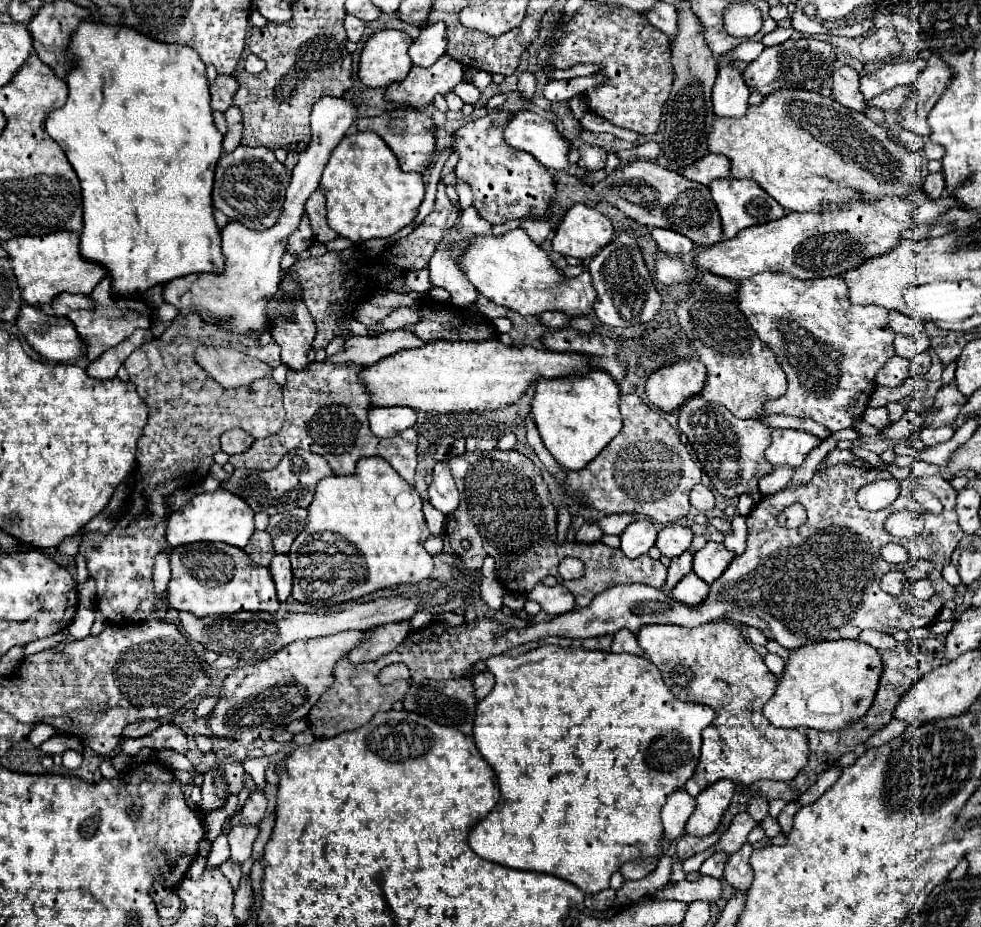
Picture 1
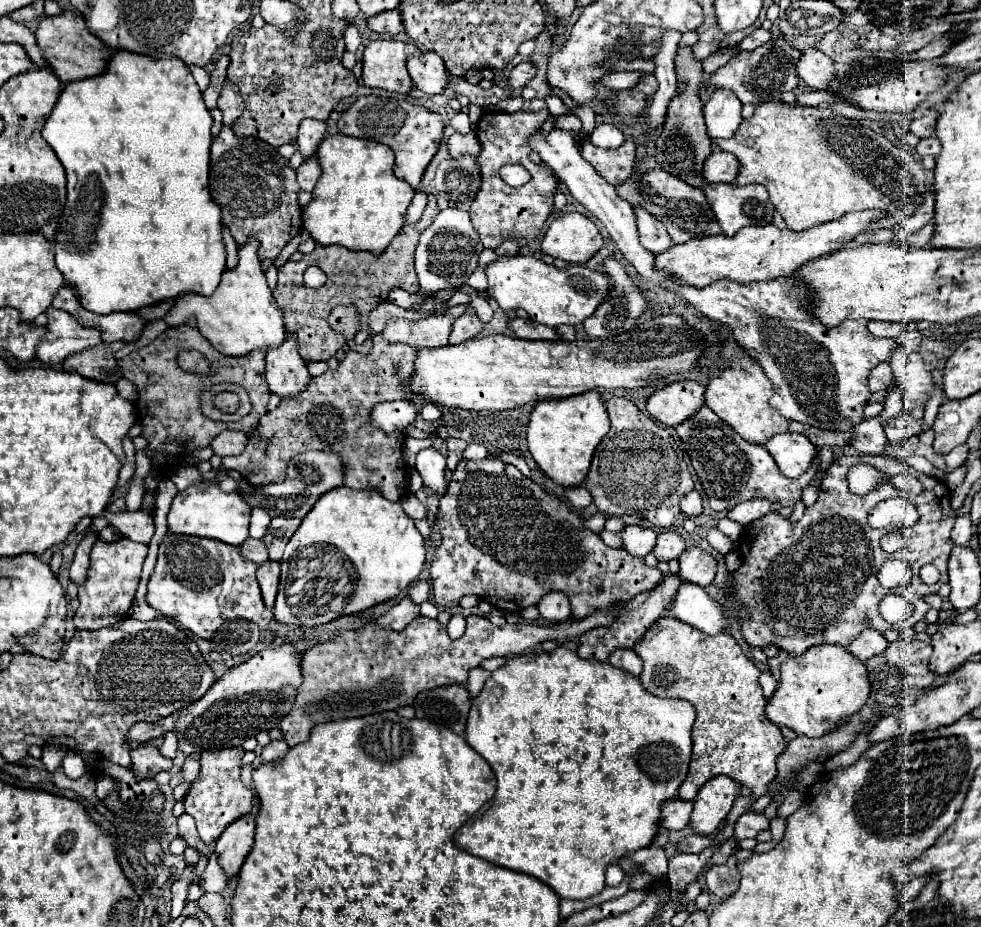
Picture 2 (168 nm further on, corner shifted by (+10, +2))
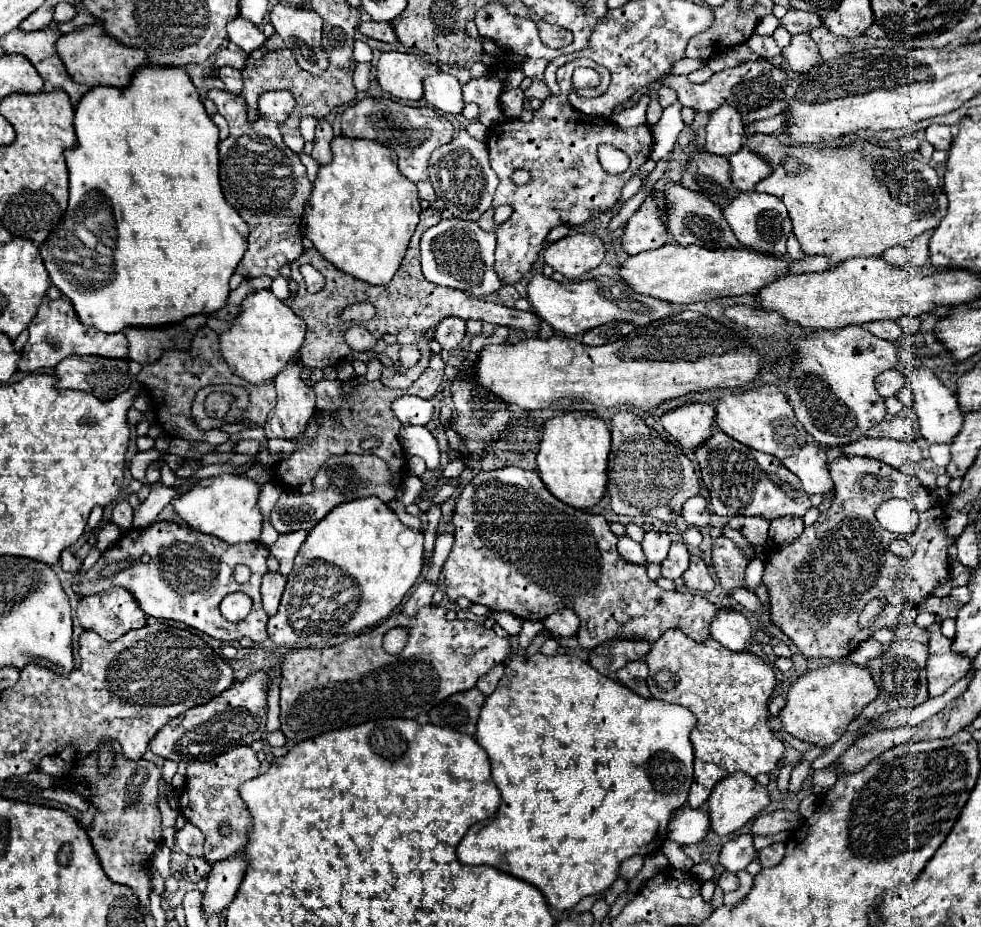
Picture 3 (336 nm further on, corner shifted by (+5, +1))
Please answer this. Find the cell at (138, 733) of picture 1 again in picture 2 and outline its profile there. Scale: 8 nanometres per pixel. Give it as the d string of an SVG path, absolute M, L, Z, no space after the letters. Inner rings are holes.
M292 644L266 648L248 662L230 668L200 700L196 700L196 704L190 704L188 708L174 712L156 724L134 724L128 732L128 738L132 742L136 740L138 744L148 744L166 732L176 732L178 748L186 756L206 750L242 746L246 738L256 736L260 730L268 732L280 724L282 716L288 714L288 708L296 698L300 680L300 654Z

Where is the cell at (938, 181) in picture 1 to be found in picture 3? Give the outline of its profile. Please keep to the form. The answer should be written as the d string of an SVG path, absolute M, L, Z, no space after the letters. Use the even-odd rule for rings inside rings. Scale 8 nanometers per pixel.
M921 233L921 237L915 237L915 241L909 245L909 257L913 265L929 263L929 237L931 233Z

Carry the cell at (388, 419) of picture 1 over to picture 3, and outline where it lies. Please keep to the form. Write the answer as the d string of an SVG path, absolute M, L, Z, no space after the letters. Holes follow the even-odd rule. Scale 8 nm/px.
M403 395L397 401L393 401L391 409L403 425L427 425L433 415L433 401L425 401L413 395Z

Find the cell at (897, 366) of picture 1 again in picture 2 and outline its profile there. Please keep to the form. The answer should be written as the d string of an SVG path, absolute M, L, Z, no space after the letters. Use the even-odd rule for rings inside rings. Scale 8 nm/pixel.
M882 362L878 364L872 372L870 372L870 378L868 378L868 384L870 384L870 390L872 392L880 392L884 388L888 388L888 384L894 380L892 376L892 368L888 362Z

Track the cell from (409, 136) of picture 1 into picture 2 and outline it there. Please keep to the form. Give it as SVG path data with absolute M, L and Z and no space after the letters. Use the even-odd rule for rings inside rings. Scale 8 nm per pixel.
M396 94L360 96L338 120L338 130L342 134L376 140L390 146L396 154L394 174L406 180L414 190L418 190L418 184L426 172L426 166L430 164L430 160L434 158L434 154L438 152L444 140L444 126L446 124L440 114L428 110L426 106L412 104L404 100L402 96L396 98Z

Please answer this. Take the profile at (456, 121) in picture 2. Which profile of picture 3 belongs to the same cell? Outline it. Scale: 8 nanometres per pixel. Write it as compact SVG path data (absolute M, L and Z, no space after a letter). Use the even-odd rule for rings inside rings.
M461 129L457 131L451 143L439 147L437 153L431 155L429 169L431 169L431 183L433 183L437 197L445 203L445 207L455 217L477 221L479 215L489 209L499 179L489 165L485 141L473 139L465 129Z

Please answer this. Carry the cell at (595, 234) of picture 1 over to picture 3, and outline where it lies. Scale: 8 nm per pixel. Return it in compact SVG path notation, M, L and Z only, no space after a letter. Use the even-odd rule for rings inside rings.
M591 231L563 237L543 251L545 263L563 273L567 279L577 279L589 269L595 269L603 261L603 257L605 245Z

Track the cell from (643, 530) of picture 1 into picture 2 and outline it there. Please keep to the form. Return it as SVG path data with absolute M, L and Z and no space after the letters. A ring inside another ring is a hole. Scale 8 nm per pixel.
M626 526L622 530L622 538L624 538L624 550L628 554L644 558L656 546L658 534L654 530L646 530L640 526Z

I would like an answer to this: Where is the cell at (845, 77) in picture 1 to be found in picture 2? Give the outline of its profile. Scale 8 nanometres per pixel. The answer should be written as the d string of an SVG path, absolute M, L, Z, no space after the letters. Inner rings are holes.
M806 48L796 62L796 72L810 88L824 90L834 76L834 64L824 52L816 48Z

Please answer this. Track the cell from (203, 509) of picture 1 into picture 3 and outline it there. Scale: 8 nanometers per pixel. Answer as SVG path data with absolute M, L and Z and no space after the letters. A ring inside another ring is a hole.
M223 473L219 477L201 479L199 485L195 485L191 491L175 499L173 507L177 515L195 531L219 537L225 543L235 545L245 541L259 541L263 517L257 507L257 495L259 495L259 485L255 481L247 477ZM203 483L211 483L211 485L203 485Z

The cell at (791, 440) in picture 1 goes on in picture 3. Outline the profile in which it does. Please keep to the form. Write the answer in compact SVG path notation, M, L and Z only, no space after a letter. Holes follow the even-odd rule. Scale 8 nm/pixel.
M807 443L793 457L785 457L785 467L793 471L807 493L829 493L833 491L833 481L827 469L827 455L817 443Z

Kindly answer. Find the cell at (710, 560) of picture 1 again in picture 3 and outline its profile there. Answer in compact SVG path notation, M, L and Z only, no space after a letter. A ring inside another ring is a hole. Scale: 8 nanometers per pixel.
M697 555L691 557L691 565L689 565L687 573L683 575L683 581L689 589L693 589L697 593L705 593L705 591L711 591L715 587L711 567Z

